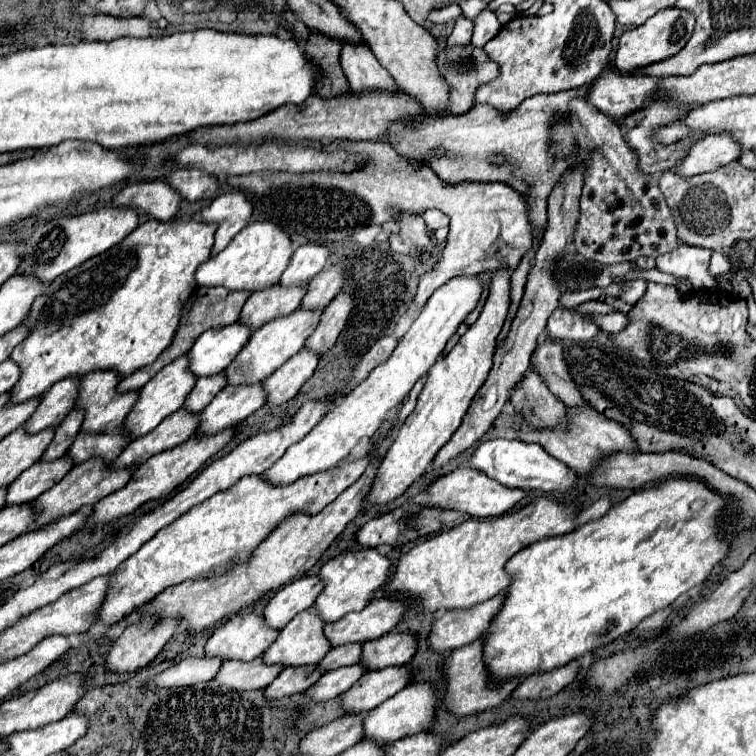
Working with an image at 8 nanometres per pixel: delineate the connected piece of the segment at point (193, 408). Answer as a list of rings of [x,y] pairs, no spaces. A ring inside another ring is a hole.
[[[225,373],[215,375],[213,379],[199,379],[193,391],[187,395],[183,409],[187,409],[189,413],[201,413],[223,387],[225,387]]]

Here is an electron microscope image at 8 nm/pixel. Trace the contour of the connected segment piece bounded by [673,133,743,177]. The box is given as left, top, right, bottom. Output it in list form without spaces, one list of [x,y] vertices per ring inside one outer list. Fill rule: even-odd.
[[[729,133],[709,135],[701,139],[701,143],[695,143],[693,151],[689,151],[689,155],[673,171],[685,177],[715,171],[717,167],[737,161],[741,153],[743,153],[743,147],[735,141],[733,135]]]

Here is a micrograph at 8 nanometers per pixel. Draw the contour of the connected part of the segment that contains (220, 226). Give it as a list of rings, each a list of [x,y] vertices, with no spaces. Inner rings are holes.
[[[229,191],[225,195],[219,195],[213,199],[211,205],[201,209],[201,221],[203,223],[215,223],[215,245],[211,249],[211,255],[217,255],[223,251],[229,241],[249,223],[251,219],[251,203],[241,195],[241,191]]]

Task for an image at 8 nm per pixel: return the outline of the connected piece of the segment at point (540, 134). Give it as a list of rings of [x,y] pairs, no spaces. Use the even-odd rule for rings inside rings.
[[[589,87],[559,91],[551,95],[533,95],[525,99],[517,109],[501,115],[493,107],[475,105],[465,115],[433,115],[423,123],[401,123],[395,121],[389,129],[389,143],[403,157],[427,157],[429,151],[439,151],[437,157],[429,159],[429,167],[439,175],[445,185],[459,183],[491,183],[501,181],[523,193],[531,201],[531,221],[539,229],[547,223],[547,197],[559,181],[561,173],[577,159],[573,153],[567,157],[553,159],[553,123],[569,121],[569,101],[587,99]],[[499,155],[505,163],[491,163],[489,157]]]

